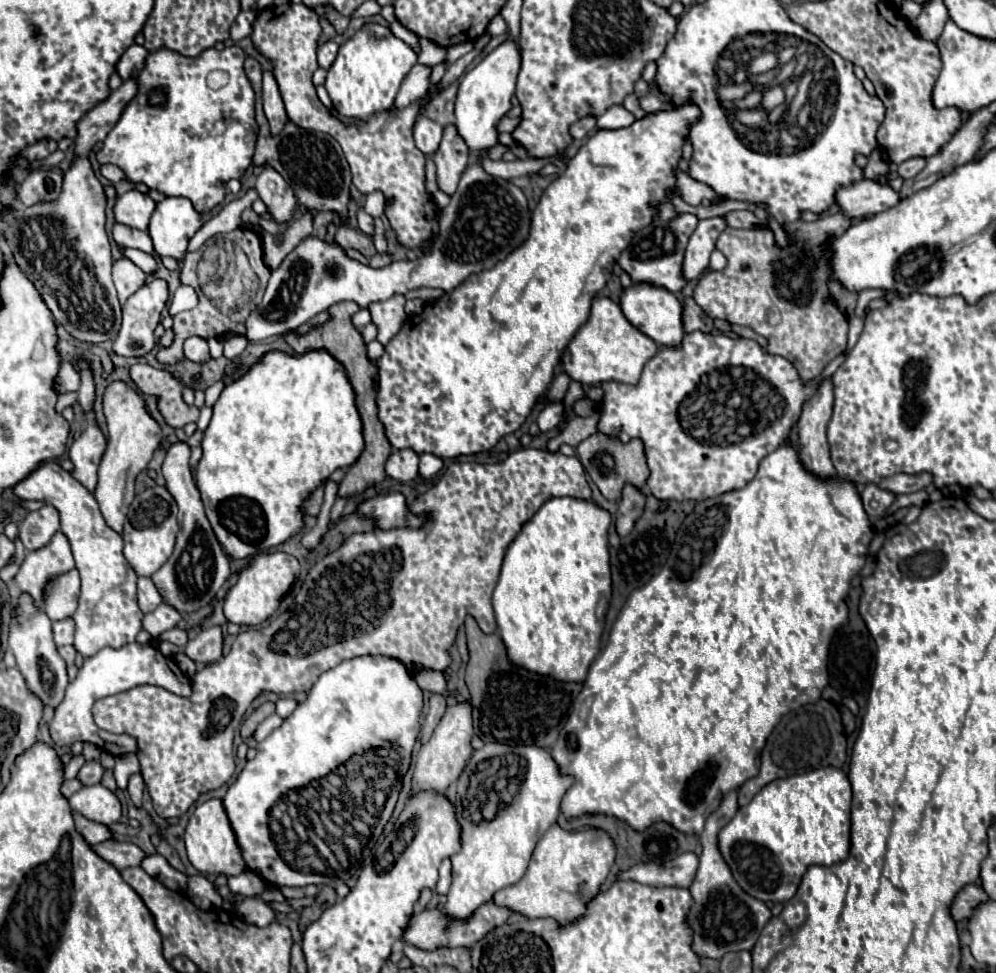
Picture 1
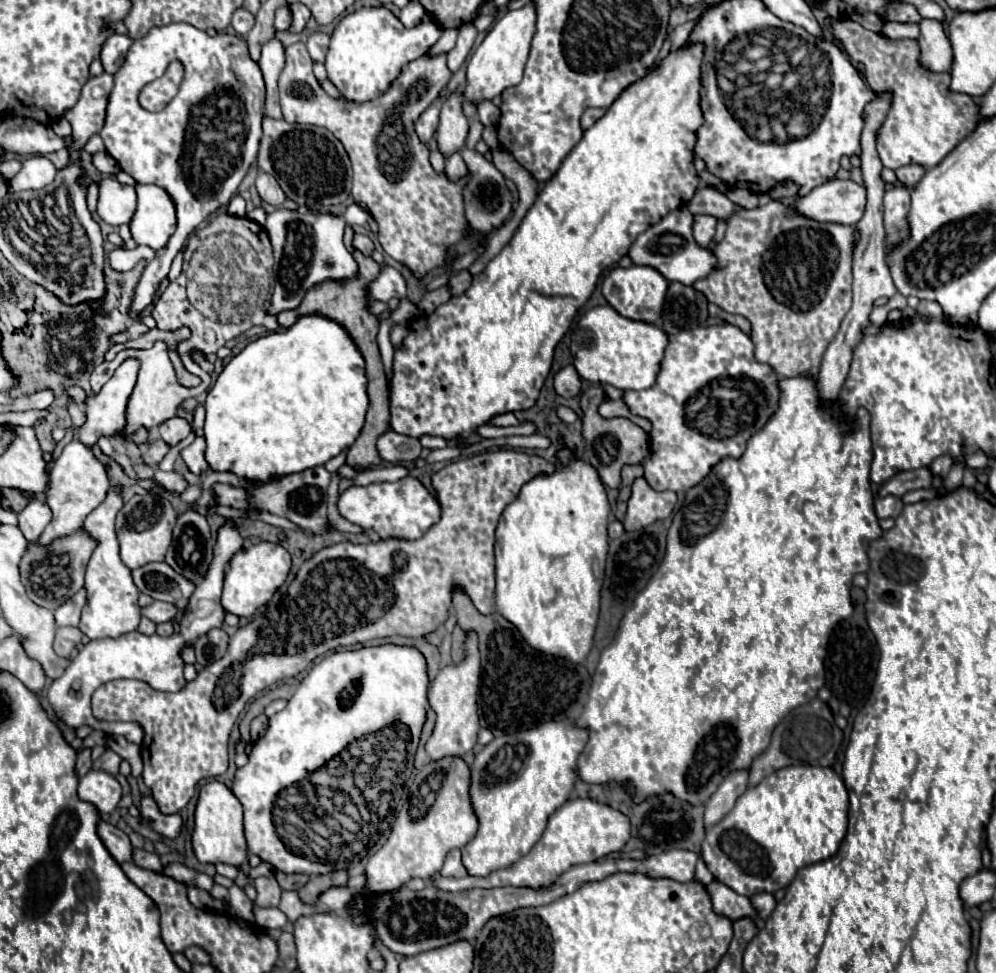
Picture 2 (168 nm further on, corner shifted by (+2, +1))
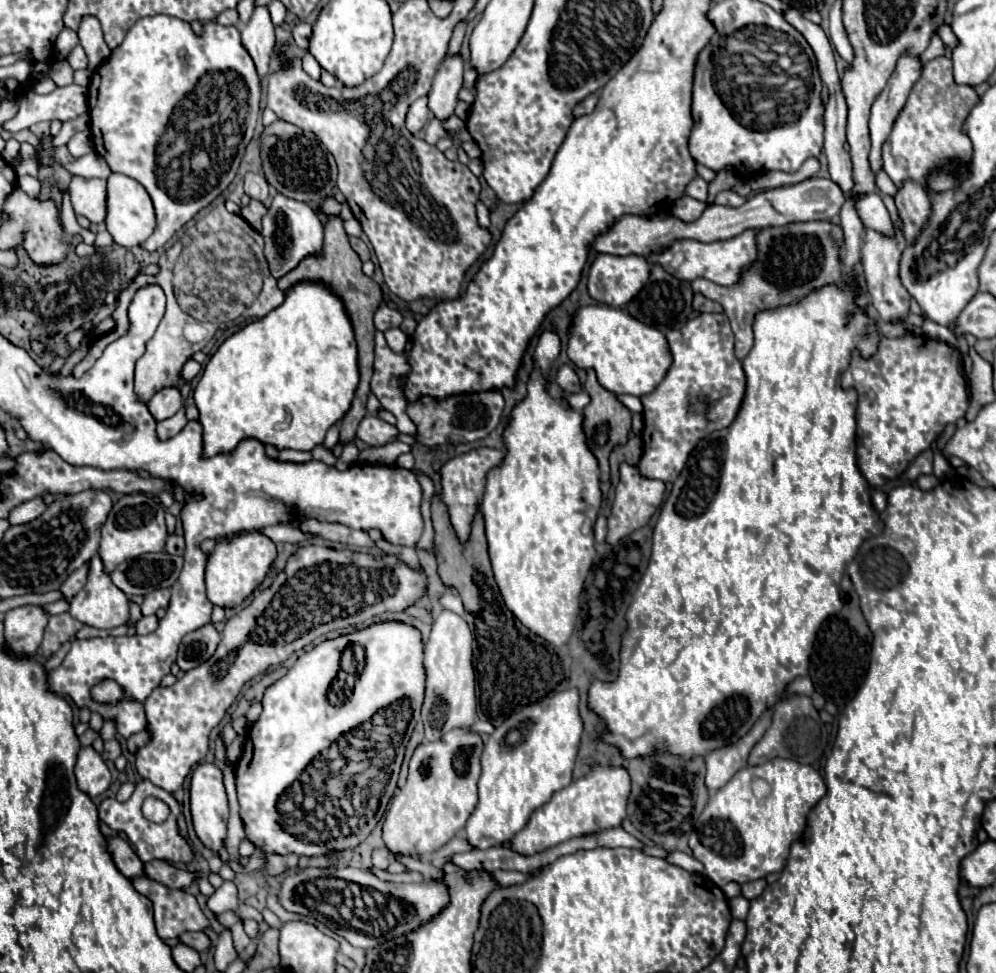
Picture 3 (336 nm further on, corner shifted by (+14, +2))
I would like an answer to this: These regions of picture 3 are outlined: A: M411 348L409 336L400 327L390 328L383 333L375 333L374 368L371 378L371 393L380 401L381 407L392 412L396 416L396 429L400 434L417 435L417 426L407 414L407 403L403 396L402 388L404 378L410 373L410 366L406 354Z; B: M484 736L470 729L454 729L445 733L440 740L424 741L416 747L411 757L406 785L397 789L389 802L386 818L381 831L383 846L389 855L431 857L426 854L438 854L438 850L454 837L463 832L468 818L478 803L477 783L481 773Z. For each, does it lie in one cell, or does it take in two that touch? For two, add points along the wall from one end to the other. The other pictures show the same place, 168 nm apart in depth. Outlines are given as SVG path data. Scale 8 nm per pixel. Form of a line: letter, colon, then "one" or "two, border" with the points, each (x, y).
A: two, border (383, 333), (385, 342), (394, 352), (402, 352), (408, 342)
B: one

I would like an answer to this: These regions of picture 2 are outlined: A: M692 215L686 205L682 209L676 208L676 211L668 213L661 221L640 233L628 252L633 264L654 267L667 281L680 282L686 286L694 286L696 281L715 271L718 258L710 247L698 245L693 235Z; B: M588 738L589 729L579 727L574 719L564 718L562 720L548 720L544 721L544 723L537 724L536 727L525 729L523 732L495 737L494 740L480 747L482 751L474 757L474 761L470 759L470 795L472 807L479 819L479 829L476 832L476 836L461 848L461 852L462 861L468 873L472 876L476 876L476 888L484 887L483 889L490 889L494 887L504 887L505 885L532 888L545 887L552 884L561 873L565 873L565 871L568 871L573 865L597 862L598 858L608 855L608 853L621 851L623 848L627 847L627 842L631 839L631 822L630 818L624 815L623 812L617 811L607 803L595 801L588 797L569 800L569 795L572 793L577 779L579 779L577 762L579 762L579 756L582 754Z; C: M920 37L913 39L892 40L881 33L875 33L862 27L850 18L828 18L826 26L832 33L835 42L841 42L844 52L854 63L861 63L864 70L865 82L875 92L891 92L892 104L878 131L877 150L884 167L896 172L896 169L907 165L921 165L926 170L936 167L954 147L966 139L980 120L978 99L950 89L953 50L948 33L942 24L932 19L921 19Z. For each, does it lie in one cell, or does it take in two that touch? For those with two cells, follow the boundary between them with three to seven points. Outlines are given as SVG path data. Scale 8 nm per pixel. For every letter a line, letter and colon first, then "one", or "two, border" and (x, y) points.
A: one
B: two, border (569, 800), (547, 818), (539, 838), (526, 854), (507, 866), (476, 876)
C: two, border (917, 40), (917, 61), (925, 69), (932, 72), (950, 72)

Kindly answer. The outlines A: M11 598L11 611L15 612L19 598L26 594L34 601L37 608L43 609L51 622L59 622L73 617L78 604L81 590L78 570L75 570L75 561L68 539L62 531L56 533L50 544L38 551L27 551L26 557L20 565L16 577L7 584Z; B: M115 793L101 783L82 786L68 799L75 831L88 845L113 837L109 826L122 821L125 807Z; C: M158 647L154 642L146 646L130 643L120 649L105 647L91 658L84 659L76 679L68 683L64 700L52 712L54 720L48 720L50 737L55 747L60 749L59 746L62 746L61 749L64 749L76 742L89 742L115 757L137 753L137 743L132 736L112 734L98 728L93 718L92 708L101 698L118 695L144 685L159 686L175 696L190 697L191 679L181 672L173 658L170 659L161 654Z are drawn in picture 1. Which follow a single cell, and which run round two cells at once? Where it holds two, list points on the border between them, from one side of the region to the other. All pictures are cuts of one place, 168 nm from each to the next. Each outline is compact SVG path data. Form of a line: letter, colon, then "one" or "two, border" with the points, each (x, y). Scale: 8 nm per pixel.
A: two, border (74, 570), (67, 571), (52, 579), (45, 586), (43, 608)
B: two, border (72, 811), (78, 811), (91, 821), (103, 823), (108, 827)
C: one

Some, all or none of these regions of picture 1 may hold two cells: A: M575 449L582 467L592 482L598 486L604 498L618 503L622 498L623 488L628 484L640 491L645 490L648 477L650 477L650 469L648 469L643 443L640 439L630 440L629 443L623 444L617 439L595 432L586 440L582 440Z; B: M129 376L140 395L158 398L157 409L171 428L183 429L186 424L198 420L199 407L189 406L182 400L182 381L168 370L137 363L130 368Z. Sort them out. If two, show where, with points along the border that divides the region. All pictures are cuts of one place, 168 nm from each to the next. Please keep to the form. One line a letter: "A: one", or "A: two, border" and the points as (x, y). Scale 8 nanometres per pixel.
A: one
B: one

